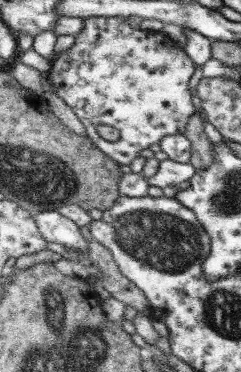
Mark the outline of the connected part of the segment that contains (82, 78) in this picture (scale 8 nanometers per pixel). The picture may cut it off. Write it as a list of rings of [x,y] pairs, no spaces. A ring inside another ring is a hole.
[[[88,17],[84,19],[84,30],[75,37],[75,42],[66,51],[62,51],[52,59],[52,65],[49,71],[49,77],[51,82],[55,85],[55,92],[62,98],[71,110],[78,116],[79,120],[86,128],[88,137],[93,141],[98,149],[110,156],[113,160],[118,161],[121,165],[129,165],[136,160],[136,157],[148,154],[148,148],[152,144],[160,146],[161,140],[166,136],[185,134],[188,128],[188,124],[192,116],[194,116],[198,110],[198,105],[192,102],[192,95],[194,92],[190,90],[190,80],[194,76],[194,61],[190,58],[188,51],[183,43],[179,43],[177,40],[172,40],[170,36],[167,36],[164,32],[159,31],[147,31],[147,30],[135,30],[132,26],[128,26],[124,22],[124,17]],[[100,124],[106,124],[106,126],[112,126],[119,131],[120,138],[117,141],[109,142],[104,140],[100,134],[98,134],[98,126]]]

